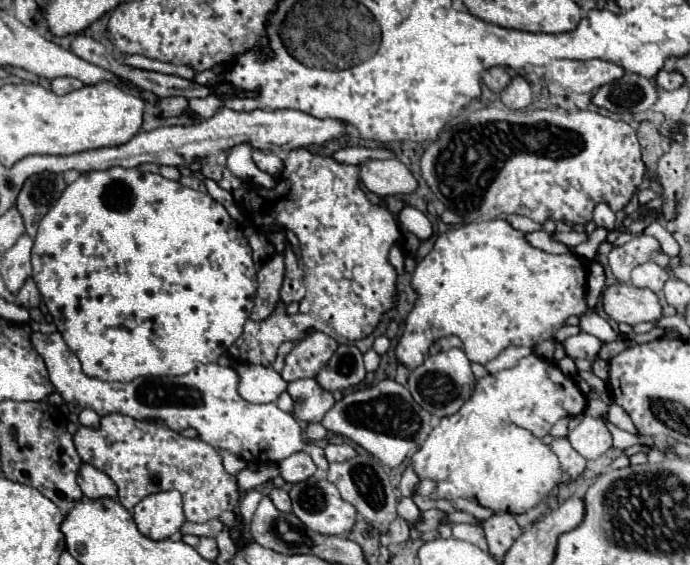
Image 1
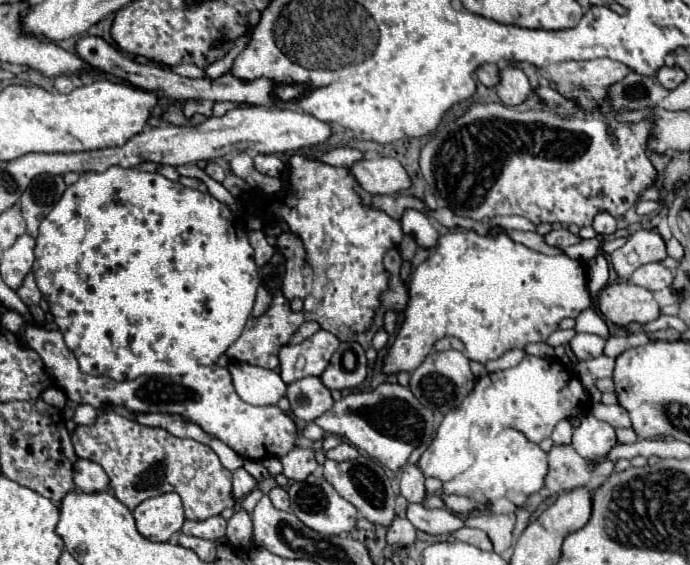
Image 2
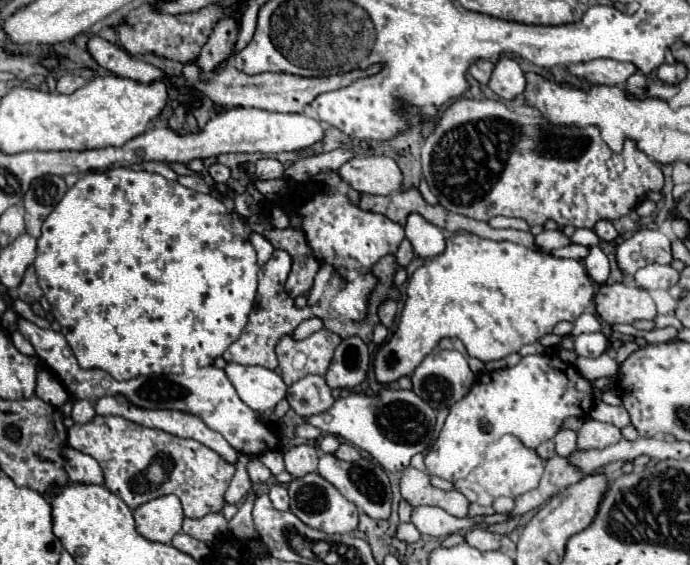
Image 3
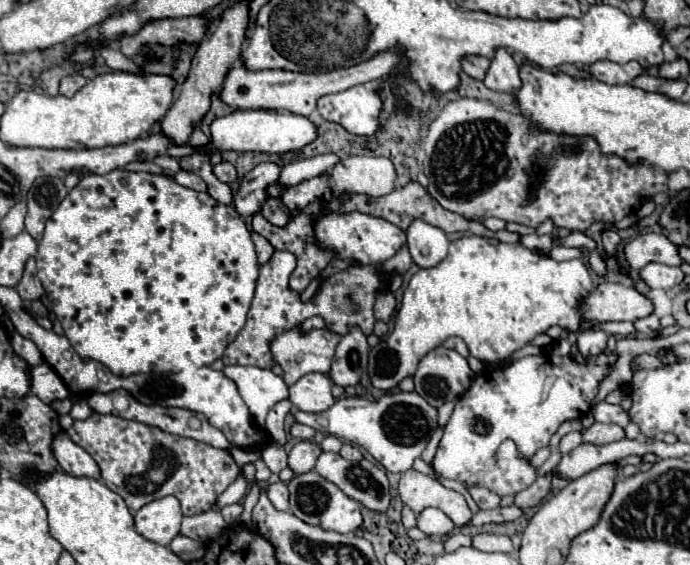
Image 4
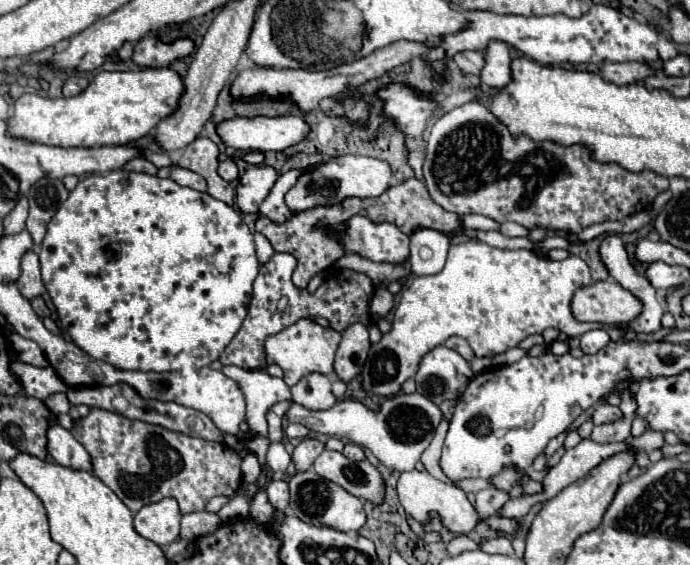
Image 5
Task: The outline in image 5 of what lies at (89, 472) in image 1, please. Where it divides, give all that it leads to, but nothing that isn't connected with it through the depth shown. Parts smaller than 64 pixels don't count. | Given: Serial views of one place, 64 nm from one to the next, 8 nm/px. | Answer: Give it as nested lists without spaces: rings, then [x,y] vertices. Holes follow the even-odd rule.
[[[52,422],[48,428],[48,454],[60,466],[92,472],[90,454],[58,422]]]

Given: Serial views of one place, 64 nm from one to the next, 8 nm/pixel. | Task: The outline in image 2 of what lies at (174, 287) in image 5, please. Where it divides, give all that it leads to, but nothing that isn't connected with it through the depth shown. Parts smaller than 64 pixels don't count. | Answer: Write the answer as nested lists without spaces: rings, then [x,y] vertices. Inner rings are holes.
[[[114,166],[106,172],[84,172],[80,174],[78,182],[68,186],[54,206],[54,210],[40,222],[40,234],[36,238],[34,248],[34,278],[44,294],[50,312],[54,316],[54,322],[58,324],[60,332],[64,334],[66,346],[74,352],[76,360],[80,362],[80,368],[84,374],[92,376],[108,376],[112,380],[134,380],[138,376],[176,376],[182,374],[182,368],[186,370],[186,364],[190,360],[198,364],[214,364],[228,348],[236,342],[236,338],[242,334],[246,320],[250,318],[250,312],[254,308],[256,290],[260,286],[258,266],[254,262],[254,250],[246,238],[246,230],[240,224],[236,216],[212,198],[210,194],[202,194],[198,190],[186,188],[180,182],[172,182],[164,178],[162,174],[142,172],[136,168],[122,168]]]

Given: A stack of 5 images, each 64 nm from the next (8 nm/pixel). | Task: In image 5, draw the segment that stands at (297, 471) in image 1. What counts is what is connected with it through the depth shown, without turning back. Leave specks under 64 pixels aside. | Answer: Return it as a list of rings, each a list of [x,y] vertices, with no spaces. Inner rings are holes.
[[[304,438],[292,452],[292,462],[298,472],[306,472],[312,468],[314,460],[324,452],[324,444],[316,438]]]

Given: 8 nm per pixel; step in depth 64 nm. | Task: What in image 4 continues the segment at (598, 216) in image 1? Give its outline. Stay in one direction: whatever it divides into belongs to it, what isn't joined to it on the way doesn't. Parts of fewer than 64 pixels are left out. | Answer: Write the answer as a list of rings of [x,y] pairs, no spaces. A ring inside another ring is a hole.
[[[604,230],[602,232],[602,244],[604,244],[604,248],[606,248],[608,254],[614,254],[616,246],[620,244],[620,236],[614,230]]]

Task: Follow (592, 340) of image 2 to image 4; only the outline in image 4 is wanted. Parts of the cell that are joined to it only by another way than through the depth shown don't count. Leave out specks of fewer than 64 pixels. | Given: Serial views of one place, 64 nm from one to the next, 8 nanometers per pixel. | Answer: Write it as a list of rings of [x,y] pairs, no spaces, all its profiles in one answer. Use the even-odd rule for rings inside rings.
[[[588,330],[588,332],[580,332],[578,334],[578,350],[584,358],[594,358],[598,354],[604,352],[606,348],[606,342],[608,342],[608,334],[602,332],[602,330]]]

